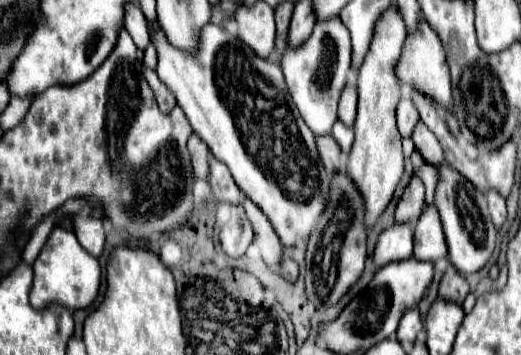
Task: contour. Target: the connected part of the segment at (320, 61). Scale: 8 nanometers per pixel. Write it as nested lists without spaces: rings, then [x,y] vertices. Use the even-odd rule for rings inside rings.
[[[330,18],[324,22],[316,22],[314,32],[304,46],[288,48],[282,56],[282,70],[290,96],[298,106],[300,116],[306,124],[310,124],[310,130],[316,136],[330,134],[332,124],[336,122],[338,96],[346,86],[350,70],[350,52],[352,46],[348,28],[340,22],[340,18]]]

